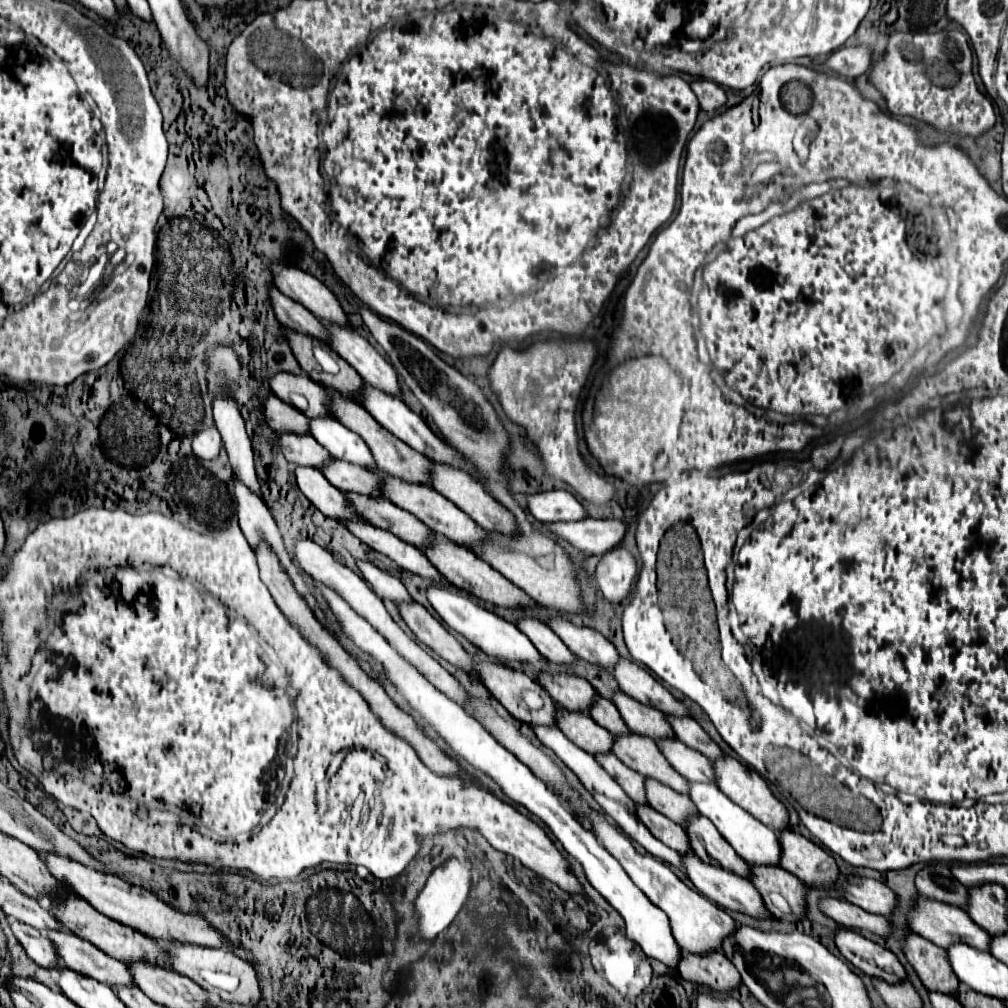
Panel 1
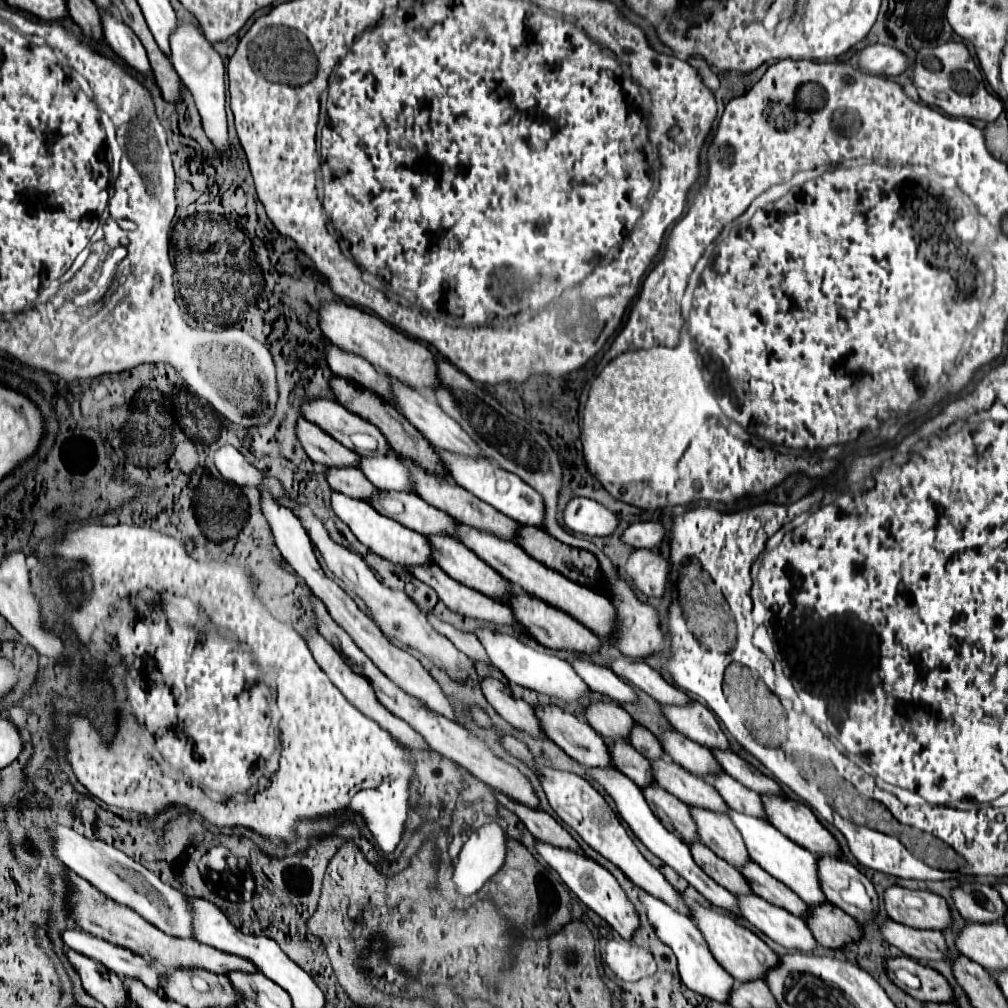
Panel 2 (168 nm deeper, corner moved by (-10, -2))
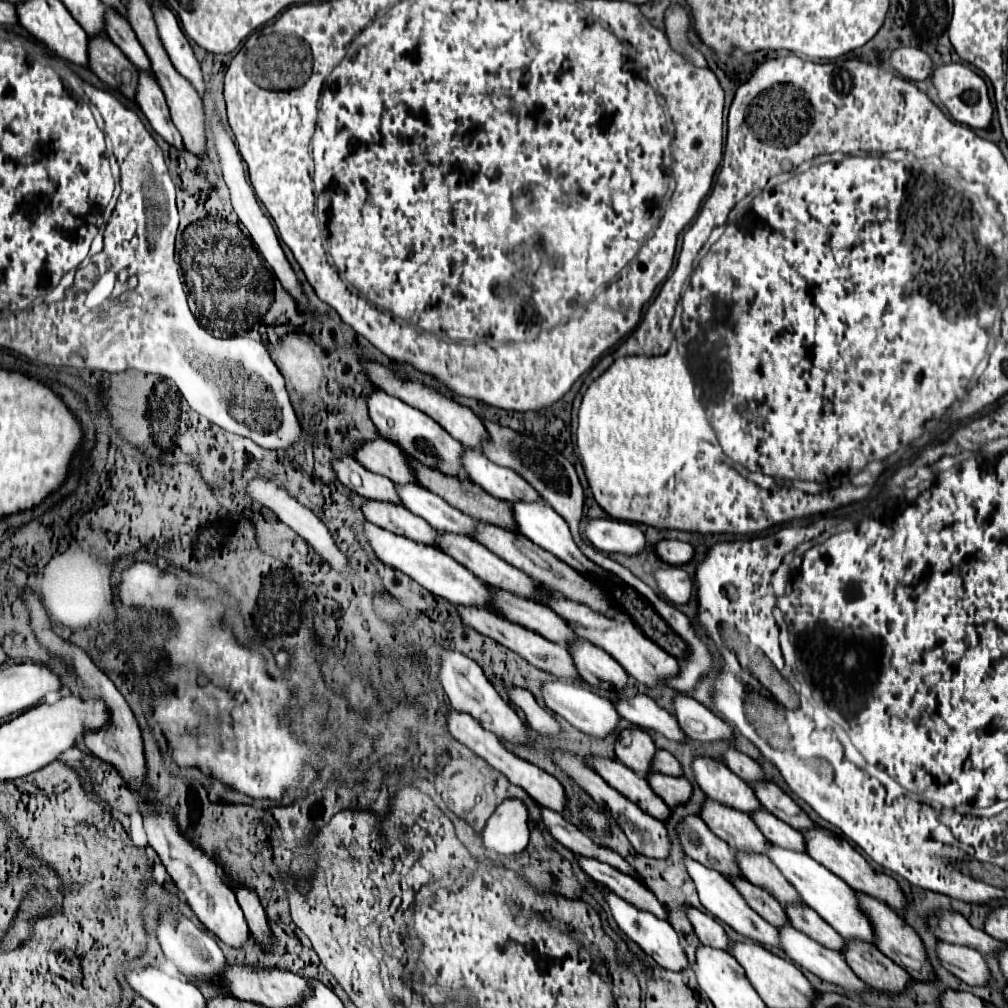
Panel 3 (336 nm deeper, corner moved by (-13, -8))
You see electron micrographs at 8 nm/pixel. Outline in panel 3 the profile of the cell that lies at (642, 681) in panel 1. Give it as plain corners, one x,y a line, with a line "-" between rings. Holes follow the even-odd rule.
730,746
722,752
722,760
726,766
730,766
736,772
736,776
740,776
746,782
764,780
764,774
762,774
758,762
754,762
750,756
738,752
734,746

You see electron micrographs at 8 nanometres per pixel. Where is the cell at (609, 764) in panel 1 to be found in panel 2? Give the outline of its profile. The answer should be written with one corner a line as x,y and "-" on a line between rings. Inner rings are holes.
657,784
643,788
643,796
661,824
667,826
667,830
671,830
679,840
685,844
699,842
699,834
695,834
695,822
691,822
691,814
687,814
687,804

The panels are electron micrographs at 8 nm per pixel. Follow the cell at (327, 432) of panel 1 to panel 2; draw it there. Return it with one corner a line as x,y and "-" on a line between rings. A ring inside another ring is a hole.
393,454
385,458
361,458
361,472
381,490
395,490
395,492
415,492
413,478
409,470
393,458

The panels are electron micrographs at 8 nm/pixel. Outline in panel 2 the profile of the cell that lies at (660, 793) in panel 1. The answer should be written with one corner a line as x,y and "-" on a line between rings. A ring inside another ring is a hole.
691,808
691,814
697,822
701,842
709,846
719,858
727,860
735,868
743,866
743,862
751,862
747,848
743,846
743,836
739,830
735,830
731,818
703,808

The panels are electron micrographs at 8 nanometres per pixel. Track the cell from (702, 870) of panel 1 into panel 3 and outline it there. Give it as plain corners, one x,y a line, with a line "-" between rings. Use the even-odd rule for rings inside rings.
784,924
782,928
776,928
776,930
778,930
778,938
784,954
796,966
806,968
812,974
820,976
822,980
840,984
848,990
854,990
854,992
866,990
866,984
850,972
848,964
844,964
846,960
842,960
840,952
818,944
810,936
796,930
792,924

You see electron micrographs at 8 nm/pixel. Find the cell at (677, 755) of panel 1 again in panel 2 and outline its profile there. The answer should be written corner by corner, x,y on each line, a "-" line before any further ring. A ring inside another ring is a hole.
725,772
709,776
707,780
715,786
715,790
723,796
723,800
733,810
739,810
741,814
747,814
747,816
753,816
753,818
763,818
767,822
767,814
763,814
763,802
761,802
759,794
741,786
735,778
731,778

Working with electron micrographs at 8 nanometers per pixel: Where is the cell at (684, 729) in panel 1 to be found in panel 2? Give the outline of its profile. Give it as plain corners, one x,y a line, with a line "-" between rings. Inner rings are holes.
713,750
713,754
715,754
715,758
719,760
719,764
723,766
723,770
729,776
733,776
735,780
739,780
749,790
755,790
759,796
763,796
763,794
783,794
781,786
773,778
767,778
765,774
761,774
749,762
741,760
735,752

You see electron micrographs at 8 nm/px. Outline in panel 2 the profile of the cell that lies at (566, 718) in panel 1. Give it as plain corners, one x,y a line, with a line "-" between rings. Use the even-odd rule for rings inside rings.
613,742
611,756
619,772
627,774
637,786
647,786
647,782
655,782
655,778
651,778
651,762
641,756
633,746
629,746
629,742

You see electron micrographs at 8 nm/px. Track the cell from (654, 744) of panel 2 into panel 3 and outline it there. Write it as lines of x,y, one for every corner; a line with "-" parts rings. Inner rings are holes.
658,750
654,754
652,770
654,772
662,772
662,774
670,774
670,776
682,776
682,768
680,768
678,760
670,752
666,752
666,750

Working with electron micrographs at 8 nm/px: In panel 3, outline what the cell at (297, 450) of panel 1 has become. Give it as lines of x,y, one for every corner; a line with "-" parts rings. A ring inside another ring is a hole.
364,500
362,512
364,512
366,520
376,522
382,528
388,528
400,536
434,546
434,542
432,542
434,528
430,528
430,524
426,524
422,518
414,516
404,506
398,506
392,502
382,502
382,500

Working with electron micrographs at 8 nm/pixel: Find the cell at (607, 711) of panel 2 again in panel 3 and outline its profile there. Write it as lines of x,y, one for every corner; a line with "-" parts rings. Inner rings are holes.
632,726
618,734
614,742
614,752
622,764
626,764
636,774
646,776
650,772
650,762
656,752
656,746
646,730

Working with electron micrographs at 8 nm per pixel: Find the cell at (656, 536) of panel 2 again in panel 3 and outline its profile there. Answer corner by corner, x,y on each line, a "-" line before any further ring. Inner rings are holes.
660,540
654,544
654,552
666,564
686,564
694,556
694,548
682,540

